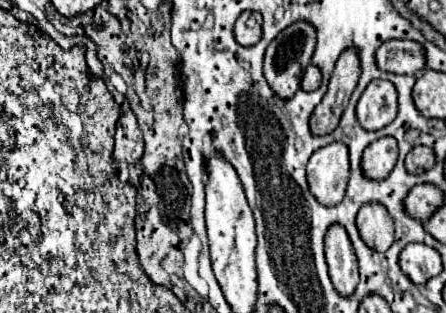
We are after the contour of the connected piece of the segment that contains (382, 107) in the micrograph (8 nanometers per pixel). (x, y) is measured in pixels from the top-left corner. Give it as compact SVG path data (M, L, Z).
M371 81L357 103L357 121L367 131L389 125L397 115L397 93L389 81Z

